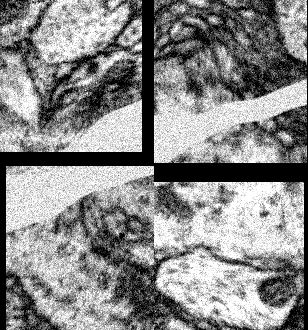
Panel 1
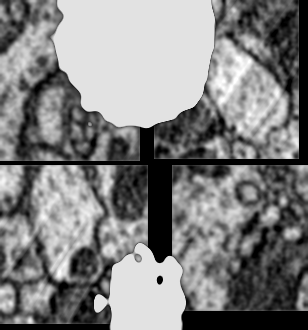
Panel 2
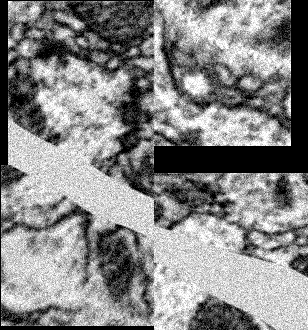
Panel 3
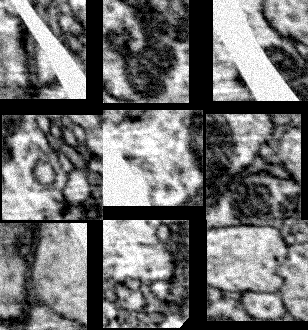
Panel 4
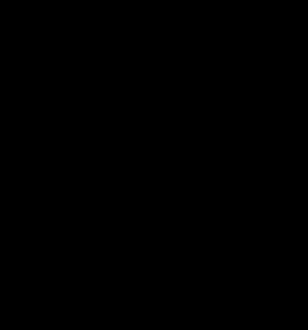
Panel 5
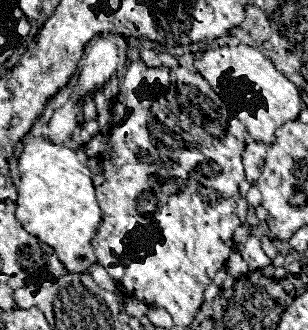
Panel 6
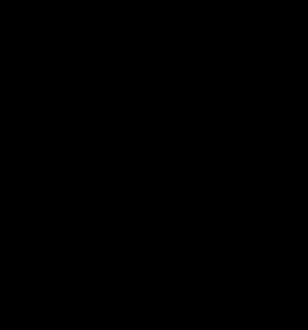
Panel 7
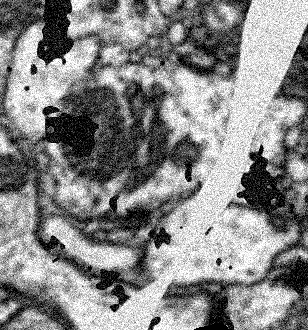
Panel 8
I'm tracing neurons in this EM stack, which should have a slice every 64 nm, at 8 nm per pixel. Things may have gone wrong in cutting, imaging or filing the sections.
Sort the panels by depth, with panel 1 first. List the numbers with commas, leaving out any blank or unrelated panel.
1, 4, 2, 8, 6, 3

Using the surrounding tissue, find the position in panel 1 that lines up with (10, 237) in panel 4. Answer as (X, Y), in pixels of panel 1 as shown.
(149, 304)

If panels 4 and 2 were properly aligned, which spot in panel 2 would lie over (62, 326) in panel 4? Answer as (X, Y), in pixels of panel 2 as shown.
(30, 260)

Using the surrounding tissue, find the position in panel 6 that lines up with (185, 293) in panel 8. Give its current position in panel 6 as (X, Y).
(17, 162)

